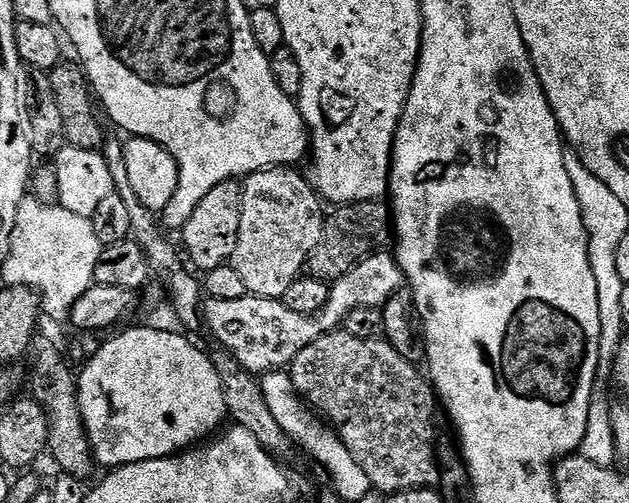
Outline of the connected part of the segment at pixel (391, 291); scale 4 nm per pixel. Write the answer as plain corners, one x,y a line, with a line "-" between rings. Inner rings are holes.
377,250
343,278
332,281
331,298
327,298
327,306
323,306
323,310
314,316
291,310
284,299
272,300
248,295
234,298
231,302
209,300
203,308
203,324
209,327
210,334
217,339
216,343
230,352
248,372
275,372
288,369
295,356
321,335
340,329
356,308
382,309
406,284
405,271
396,255
389,250

